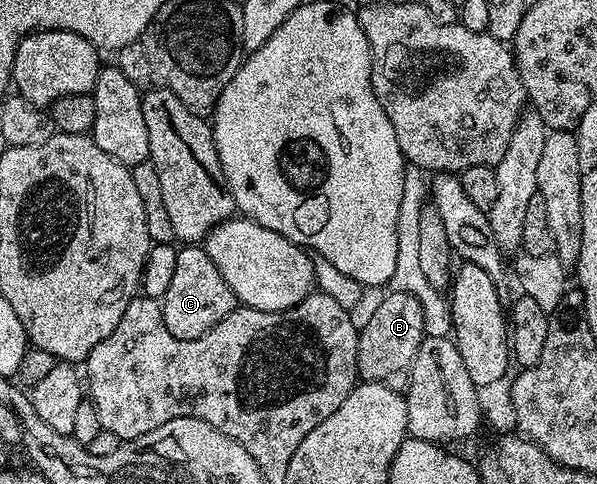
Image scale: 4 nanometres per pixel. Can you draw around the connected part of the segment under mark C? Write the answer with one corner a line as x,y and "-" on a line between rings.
184,244
177,249
174,277
170,280
170,288
162,296
162,309
166,328
175,338
189,342
201,338
214,324
218,324
238,303
230,284
222,280
222,272
210,260
210,256
200,244

